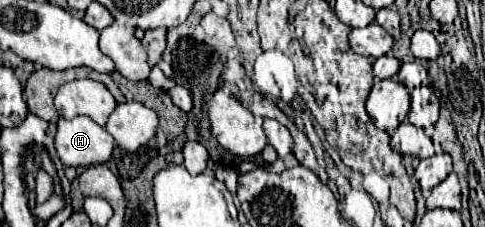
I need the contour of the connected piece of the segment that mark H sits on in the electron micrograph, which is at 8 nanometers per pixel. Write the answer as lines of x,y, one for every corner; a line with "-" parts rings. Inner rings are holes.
75,116
73,120
59,118
55,148
65,166
87,168
109,162
115,150
115,140
89,116

